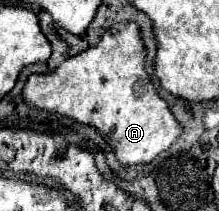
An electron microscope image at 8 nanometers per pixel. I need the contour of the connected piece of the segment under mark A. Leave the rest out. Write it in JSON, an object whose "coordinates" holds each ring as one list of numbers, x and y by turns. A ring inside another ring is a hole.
{"coordinates":[[116,23,110,27,100,43,88,51,82,51,76,57,66,59,58,69,48,75,30,75,24,85,24,103,28,107,40,109,44,113,56,113,60,117,68,117,74,123,94,127,100,135,112,137,112,153,116,155,122,167,146,165,162,151,170,149,170,145,180,137,182,127,170,113,166,101,154,89,146,69,144,69,144,47,138,35,136,23]]}

